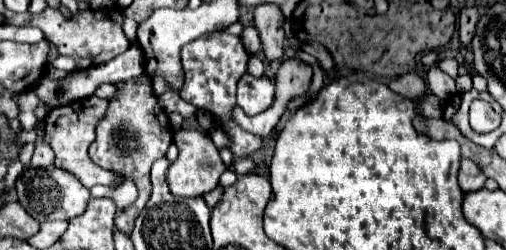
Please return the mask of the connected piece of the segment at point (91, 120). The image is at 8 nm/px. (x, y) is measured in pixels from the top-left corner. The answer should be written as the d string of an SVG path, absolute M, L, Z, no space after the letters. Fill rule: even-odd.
M89 96L89 100L79 100L77 104L67 104L65 108L53 108L47 114L47 126L45 126L45 136L43 140L53 148L55 152L55 166L71 172L81 180L83 186L93 188L95 184L107 184L113 186L119 178L115 172L103 170L97 164L93 164L87 156L87 144L93 142L95 138L95 128L97 124L105 118L109 100L99 98L99 96Z

